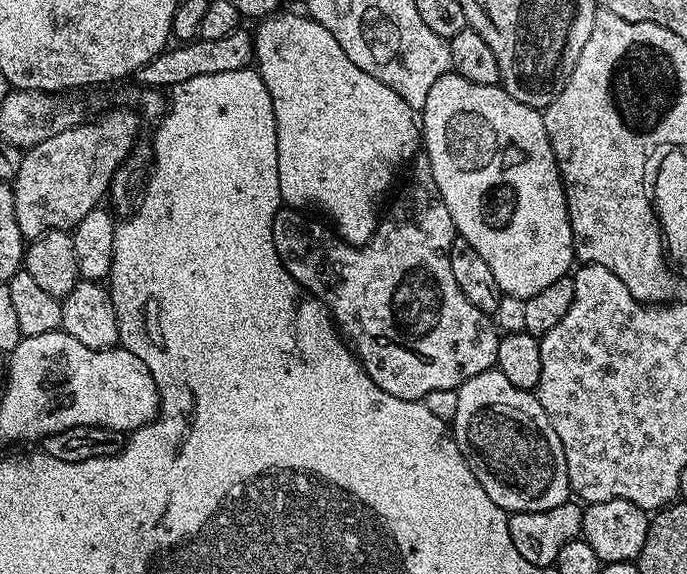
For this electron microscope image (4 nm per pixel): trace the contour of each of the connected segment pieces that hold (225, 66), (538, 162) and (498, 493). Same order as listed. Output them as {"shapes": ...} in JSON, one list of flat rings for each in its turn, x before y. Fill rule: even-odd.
{"shapes":[[[244,26,237,27,224,38,209,41,197,38,176,47,180,48,169,47,155,56,149,64,143,64,140,67,138,79,148,84,144,86,152,90,165,90,164,88,168,87,171,89,177,84,184,84,190,78,196,78,202,74,226,74,230,70,242,70,249,67,254,60,254,36,251,31,247,32]],[[455,74,443,76,438,78,438,82,434,82,434,86,430,86,430,95,426,98,426,106,422,109,422,148,425,153,428,151,426,153,428,166,432,169,432,177,442,194,442,202,446,202,446,210,450,210,450,218,456,227,457,237,470,242,470,246,478,250,478,255,490,266,490,274,494,274,503,295,529,300,534,294,538,294,538,290,546,290,546,286,558,282,558,278,567,276,573,271,574,253,568,217,568,194,564,181,560,179,560,168,552,153,543,115,537,109,510,98,510,94,504,91,503,87,495,84,470,82]],[[493,370,482,374,474,374,474,378,470,378,461,388,457,388,456,393,458,394,458,414,454,421,456,444,462,450,464,461,470,466,474,478,478,478,478,482,482,482,482,490,486,490,486,494,490,494,490,498,494,498,494,502,499,508,504,509,509,514,514,512,545,512,546,510,554,510,554,506,569,503,570,489,564,447,558,438,558,434,554,434,554,426,550,426,550,418,546,418,546,410,542,410,540,397,535,391,527,392,521,388,515,388,506,378,506,374]]]}

